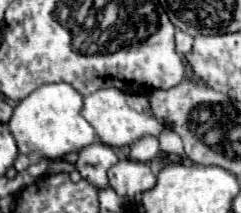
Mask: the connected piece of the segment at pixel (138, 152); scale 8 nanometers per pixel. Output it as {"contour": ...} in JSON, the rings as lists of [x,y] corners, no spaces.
{"contour":[[[142,136],[130,146],[130,158],[136,162],[150,162],[160,152],[156,136]]]}

